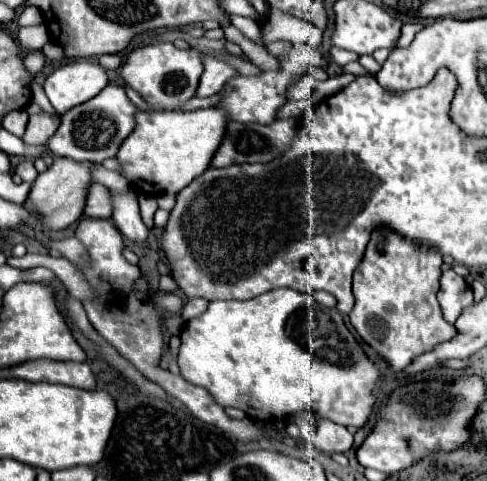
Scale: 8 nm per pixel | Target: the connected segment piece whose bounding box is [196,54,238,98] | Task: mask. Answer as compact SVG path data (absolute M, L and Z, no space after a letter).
M204 54L204 60L206 60L206 68L204 68L204 74L200 78L200 86L198 86L198 94L196 94L202 98L220 92L230 78L238 76L236 68L232 68L230 64L226 64L224 60L220 60L216 56Z

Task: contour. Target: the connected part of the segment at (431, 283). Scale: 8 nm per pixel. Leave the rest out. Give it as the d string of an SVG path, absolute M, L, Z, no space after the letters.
M378 226L370 232L364 258L354 272L356 304L350 312L350 322L386 358L392 370L406 368L420 354L430 352L436 344L448 342L458 334L456 326L444 320L434 296L442 274L440 266L442 254L434 248L412 244L412 240L388 226Z

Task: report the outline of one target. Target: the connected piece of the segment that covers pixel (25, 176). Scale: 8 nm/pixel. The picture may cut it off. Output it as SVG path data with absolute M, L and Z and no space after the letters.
M26 158L24 162L20 162L18 166L16 166L16 174L18 176L22 176L22 180L24 182L34 182L36 180L36 168L34 168L34 158Z

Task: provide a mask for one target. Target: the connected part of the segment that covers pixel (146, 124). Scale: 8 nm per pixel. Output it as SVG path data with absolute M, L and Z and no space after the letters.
M218 106L190 112L142 112L136 118L134 132L116 154L122 164L122 174L136 190L140 188L140 192L160 196L172 190L172 194L176 194L210 166L212 156L226 136L228 122L228 112Z

